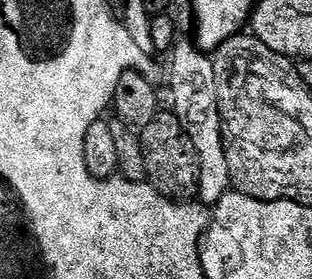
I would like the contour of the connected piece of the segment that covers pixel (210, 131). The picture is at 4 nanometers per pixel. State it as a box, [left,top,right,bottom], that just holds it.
[171,41,232,208]

